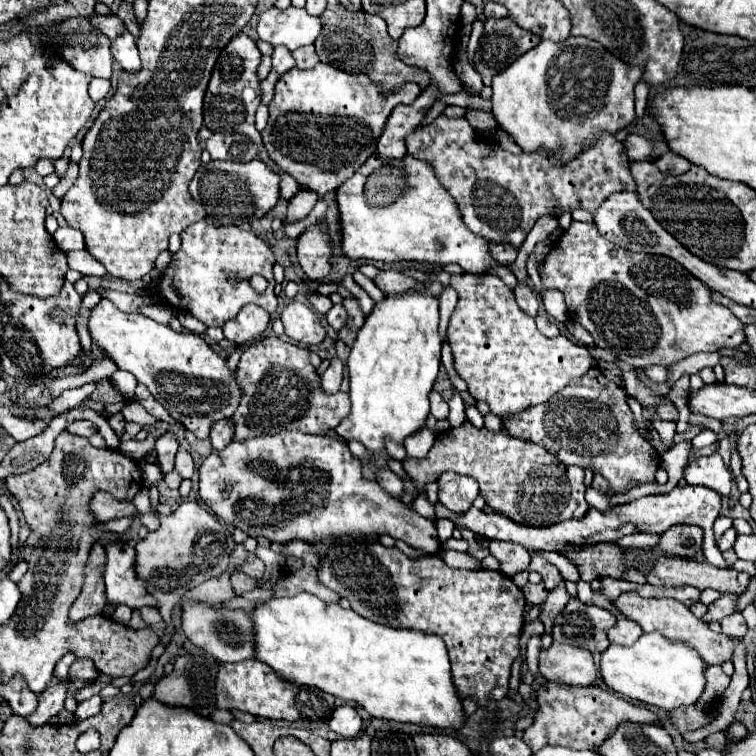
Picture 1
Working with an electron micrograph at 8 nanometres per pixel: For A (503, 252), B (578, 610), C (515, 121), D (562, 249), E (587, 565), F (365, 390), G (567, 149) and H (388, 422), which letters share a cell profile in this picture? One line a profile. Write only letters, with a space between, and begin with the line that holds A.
A
B
C G
D
E
F H

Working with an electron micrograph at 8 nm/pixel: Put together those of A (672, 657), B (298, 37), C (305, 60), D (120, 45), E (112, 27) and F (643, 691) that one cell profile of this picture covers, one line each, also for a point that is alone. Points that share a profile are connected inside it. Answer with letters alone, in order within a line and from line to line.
A F
B
C
D
E

